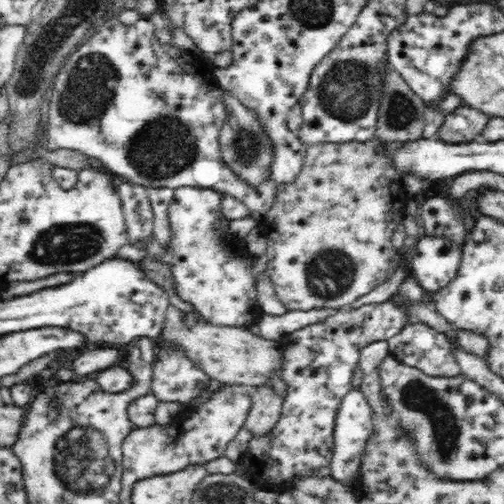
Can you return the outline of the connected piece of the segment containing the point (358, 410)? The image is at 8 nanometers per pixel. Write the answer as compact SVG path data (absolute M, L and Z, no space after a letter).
M351 388L350 392L344 398L341 398L338 412L334 418L335 444L330 463L333 479L347 488L355 486L357 483L356 476L358 476L358 470L360 470L364 448L372 432L374 432L374 424L372 423L370 405L364 399L364 395L362 395L362 391L359 388Z

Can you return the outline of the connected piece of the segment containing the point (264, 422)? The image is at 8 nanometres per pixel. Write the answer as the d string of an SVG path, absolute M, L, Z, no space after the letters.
M261 386L252 389L251 409L248 413L245 427L253 436L268 434L278 418L282 408L283 398L278 395L272 386Z

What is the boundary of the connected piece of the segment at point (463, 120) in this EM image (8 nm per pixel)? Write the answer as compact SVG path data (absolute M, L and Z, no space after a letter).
M466 104L445 116L437 138L452 144L464 144L475 140L488 124L489 116Z

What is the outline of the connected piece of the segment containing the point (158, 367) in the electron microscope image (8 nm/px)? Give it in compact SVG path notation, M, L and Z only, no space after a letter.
M159 346L158 357L153 368L151 394L159 401L180 403L182 408L188 401L195 401L207 393L211 378L186 359L184 352Z

